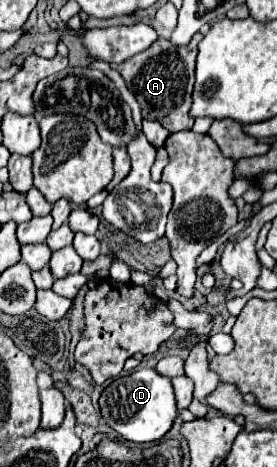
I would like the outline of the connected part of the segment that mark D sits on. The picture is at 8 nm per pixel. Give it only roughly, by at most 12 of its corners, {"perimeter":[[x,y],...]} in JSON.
{"perimeter":[[153,368],[115,378],[101,416],[131,442],[159,440],[177,416]]}

